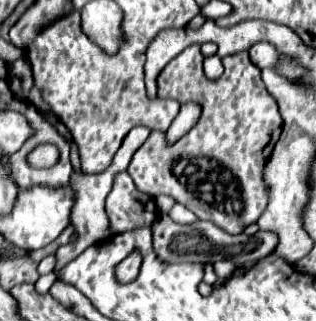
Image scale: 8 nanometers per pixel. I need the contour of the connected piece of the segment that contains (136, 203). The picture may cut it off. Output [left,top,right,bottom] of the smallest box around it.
[107,172,158,234]

